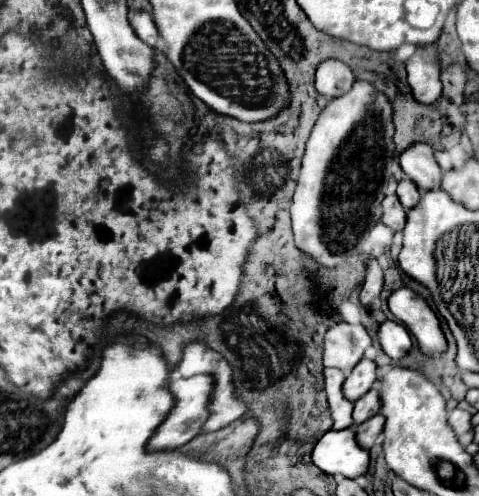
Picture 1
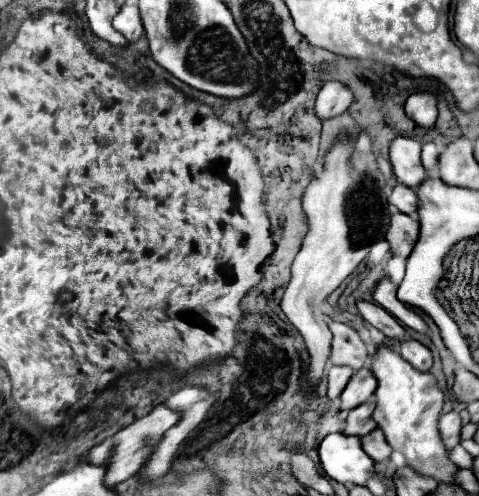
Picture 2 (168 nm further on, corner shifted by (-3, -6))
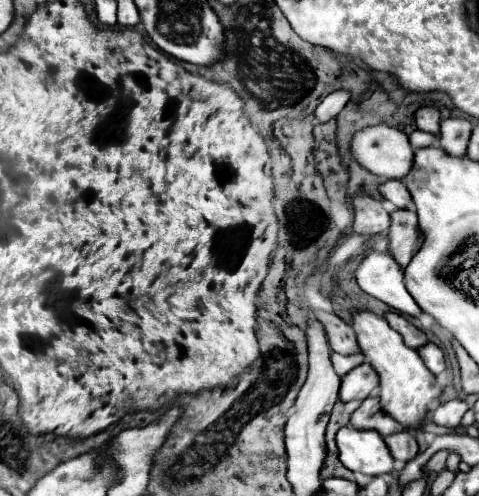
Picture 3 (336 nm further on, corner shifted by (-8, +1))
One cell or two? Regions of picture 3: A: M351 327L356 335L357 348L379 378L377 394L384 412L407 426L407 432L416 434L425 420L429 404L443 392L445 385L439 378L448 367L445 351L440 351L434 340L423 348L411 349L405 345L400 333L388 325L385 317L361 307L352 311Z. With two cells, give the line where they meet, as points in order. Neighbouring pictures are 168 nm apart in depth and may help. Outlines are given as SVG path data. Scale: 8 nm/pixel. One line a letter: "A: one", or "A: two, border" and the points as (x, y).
A: two, border (417, 350), (417, 354), (423, 364), (438, 378)

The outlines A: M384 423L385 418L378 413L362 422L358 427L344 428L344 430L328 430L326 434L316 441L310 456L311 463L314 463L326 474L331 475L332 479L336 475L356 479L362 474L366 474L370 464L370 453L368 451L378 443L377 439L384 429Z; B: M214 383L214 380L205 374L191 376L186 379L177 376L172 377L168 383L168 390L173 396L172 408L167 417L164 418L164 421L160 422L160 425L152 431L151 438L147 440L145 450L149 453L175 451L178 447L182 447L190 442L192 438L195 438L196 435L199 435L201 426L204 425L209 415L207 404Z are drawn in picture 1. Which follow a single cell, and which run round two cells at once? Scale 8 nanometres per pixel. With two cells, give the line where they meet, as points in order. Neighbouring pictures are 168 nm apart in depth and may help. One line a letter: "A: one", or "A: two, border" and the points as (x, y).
A: two, border (355, 427), (355, 440), (361, 447), (368, 450)
B: one

